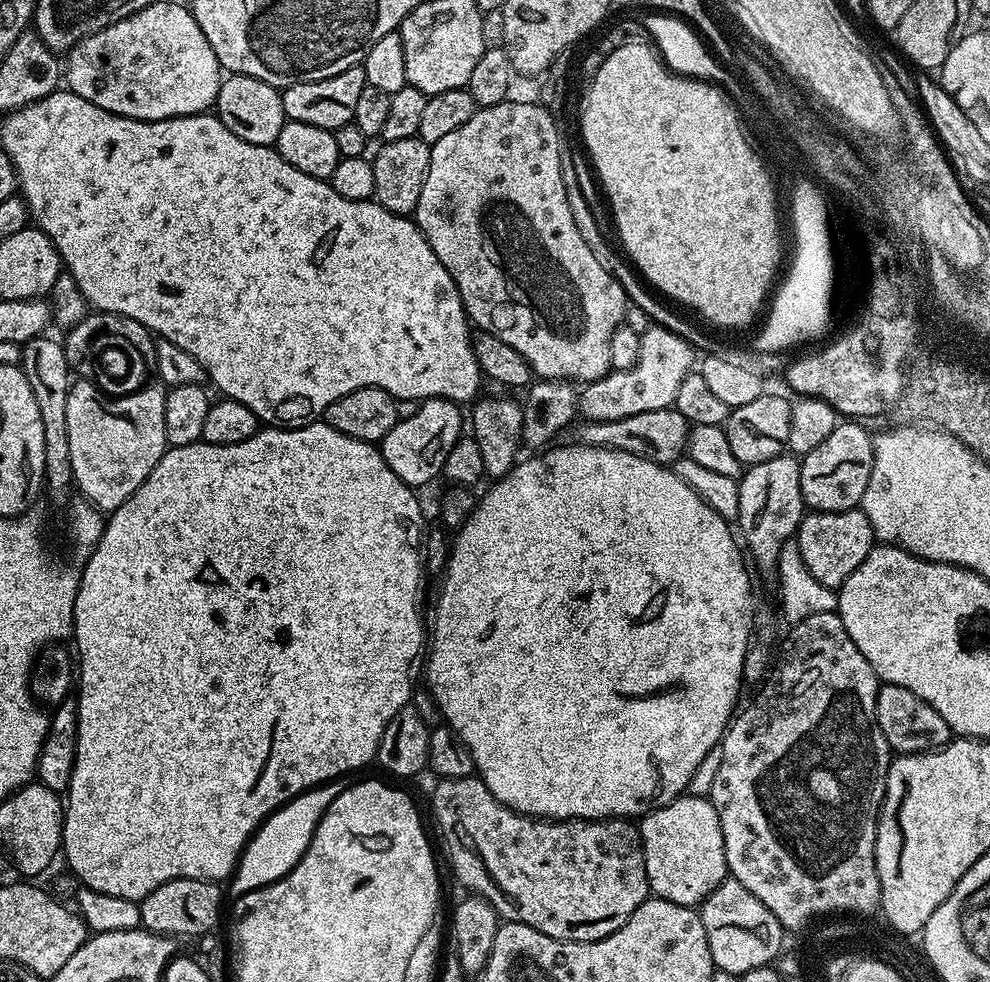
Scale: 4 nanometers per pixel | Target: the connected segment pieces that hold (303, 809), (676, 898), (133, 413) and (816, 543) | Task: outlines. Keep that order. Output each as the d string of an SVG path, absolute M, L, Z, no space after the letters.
M337 777L325 785L317 785L301 792L283 807L276 809L257 828L247 847L244 848L240 862L228 884L232 897L242 897L246 893L260 889L264 885L270 885L284 877L299 862L302 854L307 850L310 838L313 836L318 822L327 812L330 802L346 790L349 783L347 777Z
M685 794L674 802L656 808L639 821L640 845L644 847L646 878L653 897L669 900L675 904L699 906L718 885L729 879L726 850L722 842L722 826L718 822L716 807L711 799Z
M80 378L68 389L66 398L66 438L70 438L70 466L75 487L85 501L101 513L111 514L130 499L146 482L150 470L163 458L169 447L166 438L166 388L159 382L148 382L125 396L109 396L99 391L91 379Z
M859 507L845 512L809 511L800 521L794 539L801 550L806 569L810 570L822 586L835 590L839 590L846 578L850 578L850 574L854 574L854 570L862 566L866 554L870 554L877 543L874 530L870 526L870 518L866 518Z

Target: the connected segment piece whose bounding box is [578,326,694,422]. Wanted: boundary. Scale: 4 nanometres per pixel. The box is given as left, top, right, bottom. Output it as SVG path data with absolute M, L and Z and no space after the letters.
M661 326L640 332L640 357L634 366L613 370L601 380L583 385L578 396L578 412L588 422L614 422L630 418L630 414L646 414L646 410L662 410L675 405L682 378L693 371L694 348L678 334Z

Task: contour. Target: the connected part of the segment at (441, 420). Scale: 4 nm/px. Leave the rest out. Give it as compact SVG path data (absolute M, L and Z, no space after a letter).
M440 397L421 401L416 414L408 419L399 419L380 441L378 447L383 460L409 487L419 488L441 475L450 450L463 433L460 408L457 401Z

